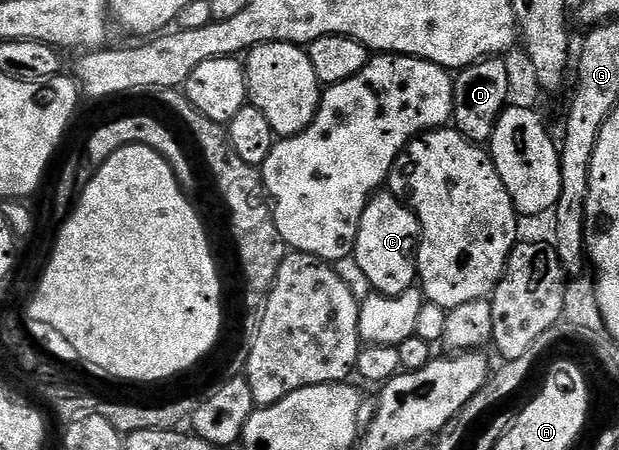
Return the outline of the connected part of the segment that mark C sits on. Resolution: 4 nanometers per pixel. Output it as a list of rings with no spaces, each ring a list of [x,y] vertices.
[[[378,192],[367,204],[363,212],[363,220],[359,224],[359,236],[353,249],[352,257],[359,260],[359,268],[367,275],[370,287],[378,294],[399,296],[403,292],[414,289],[417,277],[417,247],[421,241],[421,225],[417,213],[409,209],[405,203],[388,192]]]

